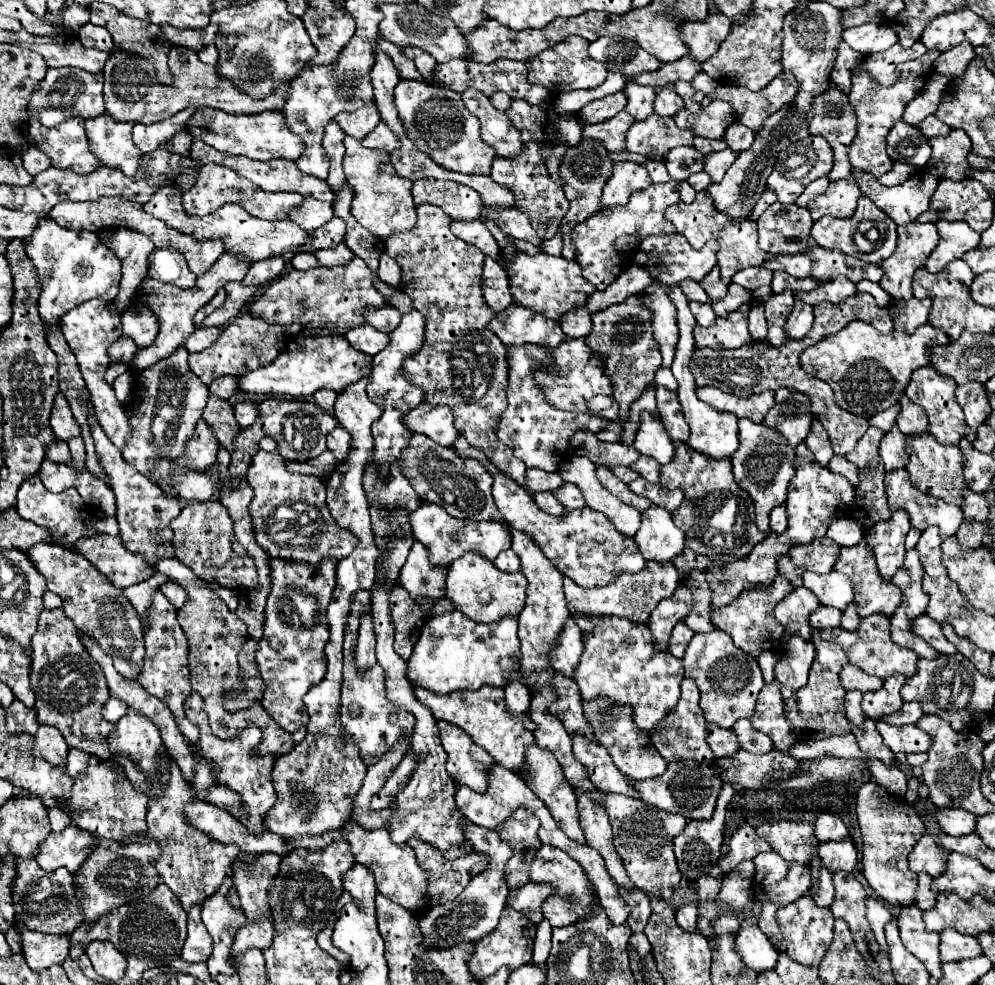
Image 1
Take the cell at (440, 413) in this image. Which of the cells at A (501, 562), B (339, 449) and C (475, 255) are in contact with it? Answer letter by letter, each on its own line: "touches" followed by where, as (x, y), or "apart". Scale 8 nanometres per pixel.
A: apart
B: apart
C: touches (451, 413)

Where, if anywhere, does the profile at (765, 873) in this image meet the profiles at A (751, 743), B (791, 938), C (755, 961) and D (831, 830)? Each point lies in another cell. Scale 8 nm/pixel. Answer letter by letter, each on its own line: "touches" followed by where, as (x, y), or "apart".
A: apart
B: touches (776, 913)
C: touches (758, 923)
D: apart

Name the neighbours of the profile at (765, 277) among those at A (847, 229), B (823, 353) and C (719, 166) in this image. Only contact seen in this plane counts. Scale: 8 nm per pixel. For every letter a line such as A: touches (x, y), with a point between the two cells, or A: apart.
A: apart
B: apart
C: apart

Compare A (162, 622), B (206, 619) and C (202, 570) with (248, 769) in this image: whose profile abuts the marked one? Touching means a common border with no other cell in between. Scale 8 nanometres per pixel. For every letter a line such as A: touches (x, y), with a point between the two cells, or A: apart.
A: touches (189, 719)
B: touches (238, 735)
C: apart

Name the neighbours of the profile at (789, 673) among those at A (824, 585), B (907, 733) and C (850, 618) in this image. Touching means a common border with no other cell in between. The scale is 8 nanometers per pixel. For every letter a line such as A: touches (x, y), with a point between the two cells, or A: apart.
A: apart
B: apart
C: apart

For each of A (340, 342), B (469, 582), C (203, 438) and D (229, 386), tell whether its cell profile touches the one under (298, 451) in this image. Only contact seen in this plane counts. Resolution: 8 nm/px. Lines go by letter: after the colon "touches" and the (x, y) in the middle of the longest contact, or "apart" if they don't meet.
A: touches (289, 398)
B: apart
C: apart
D: apart

